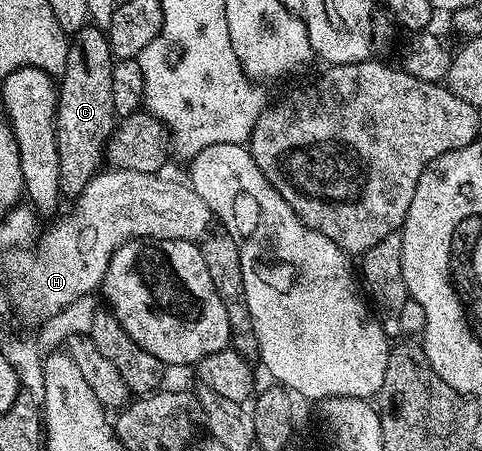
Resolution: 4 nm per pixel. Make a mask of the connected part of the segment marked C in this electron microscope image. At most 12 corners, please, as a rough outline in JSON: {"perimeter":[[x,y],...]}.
{"perimeter":[[108,35],[67,44],[57,88],[59,182],[76,198],[113,136]]}

